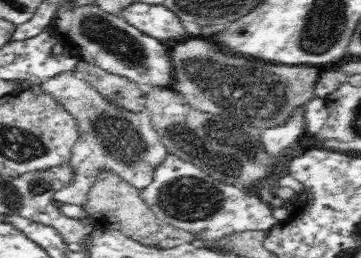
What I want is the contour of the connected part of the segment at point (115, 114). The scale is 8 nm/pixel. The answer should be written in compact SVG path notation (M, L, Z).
M76 70L56 74L44 80L40 87L76 120L78 133L81 134L77 144L87 148L87 154L77 154L77 158L73 158L73 182L53 194L58 205L85 204L91 187L98 181L98 174L103 170L114 172L139 190L153 182L157 166L170 152L163 145L147 112L130 111L111 103Z

